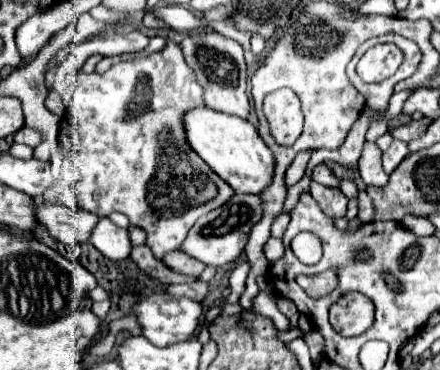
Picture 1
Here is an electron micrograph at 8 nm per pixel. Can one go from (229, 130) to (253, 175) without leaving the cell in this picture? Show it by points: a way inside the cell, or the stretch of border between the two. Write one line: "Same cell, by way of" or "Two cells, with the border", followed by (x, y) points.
Same cell, by way of (238, 152)

